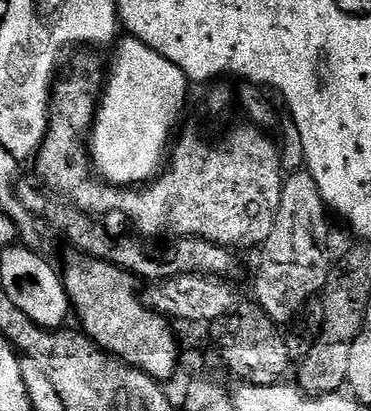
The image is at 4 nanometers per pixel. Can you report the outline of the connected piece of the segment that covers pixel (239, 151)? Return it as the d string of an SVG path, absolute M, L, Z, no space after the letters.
M84 52L88 53L82 54L76 65L81 75L76 80L61 80L55 86L48 134L34 158L39 180L51 192L63 195L93 215L125 213L144 239L201 237L225 247L263 246L278 215L285 179L285 174L280 173L280 149L268 138L271 136L248 123L213 145L196 133L181 132L180 142L178 137L171 146L166 168L155 179L143 187L109 184L94 175L86 144L96 118L98 98L106 84L103 75L106 65L92 54L95 52Z

